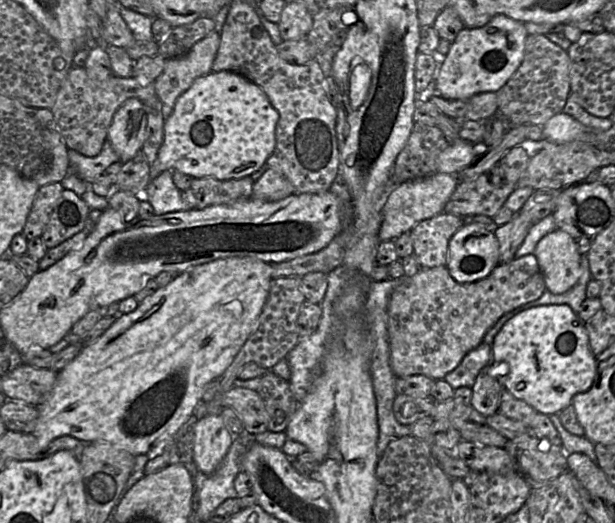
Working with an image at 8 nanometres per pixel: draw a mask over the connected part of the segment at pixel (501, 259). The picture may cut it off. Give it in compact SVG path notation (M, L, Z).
M514 214L506 224L494 229L498 242L498 264L508 263L514 258L515 251L524 240L531 224L523 216Z

